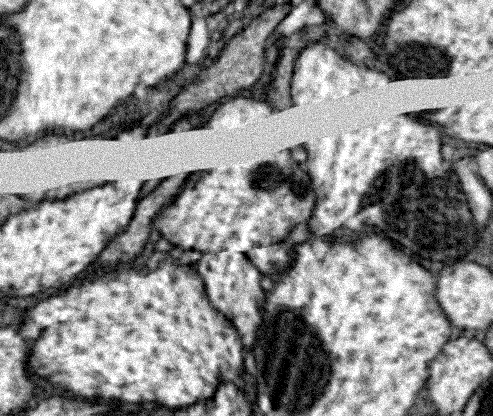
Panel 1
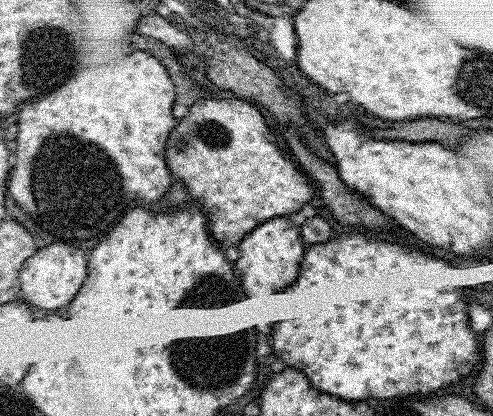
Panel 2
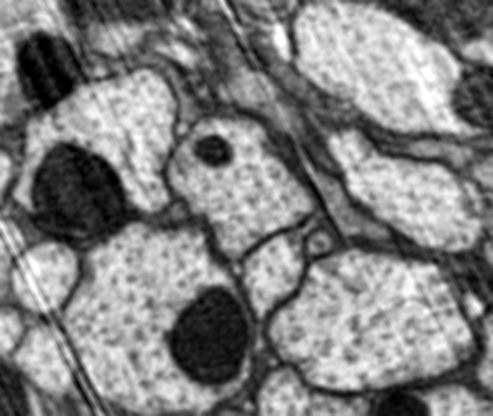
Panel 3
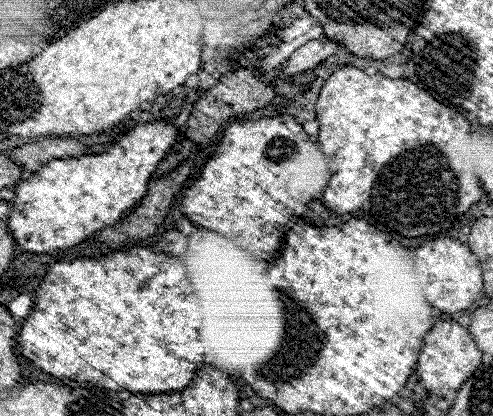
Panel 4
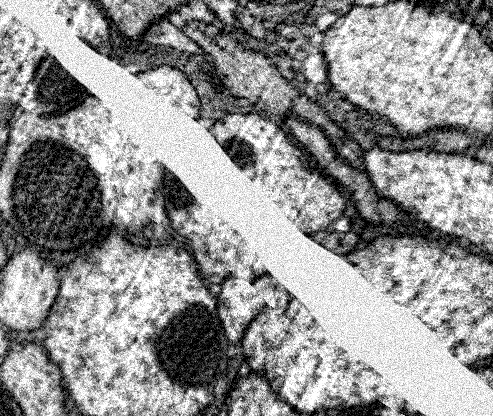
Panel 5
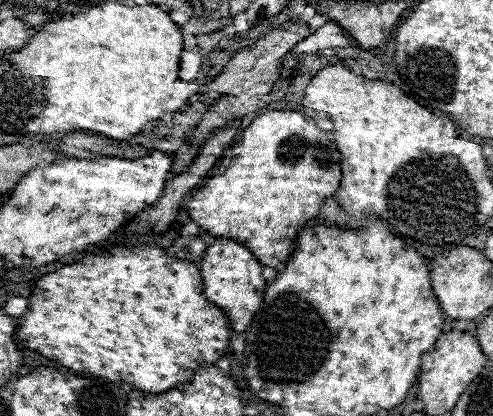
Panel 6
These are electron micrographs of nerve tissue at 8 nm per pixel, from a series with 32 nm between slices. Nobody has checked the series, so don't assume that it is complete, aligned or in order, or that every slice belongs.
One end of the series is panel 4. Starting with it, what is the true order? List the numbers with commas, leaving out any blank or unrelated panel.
4, 3, 2, 1, 6, 5

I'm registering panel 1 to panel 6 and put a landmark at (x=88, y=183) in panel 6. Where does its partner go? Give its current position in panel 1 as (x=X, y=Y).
(x=63, y=222)

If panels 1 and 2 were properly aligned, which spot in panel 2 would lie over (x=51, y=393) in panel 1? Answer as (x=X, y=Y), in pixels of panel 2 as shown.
(x=458, y=392)

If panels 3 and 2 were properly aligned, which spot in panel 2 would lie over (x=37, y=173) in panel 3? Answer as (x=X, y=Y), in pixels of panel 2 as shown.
(x=32, y=162)

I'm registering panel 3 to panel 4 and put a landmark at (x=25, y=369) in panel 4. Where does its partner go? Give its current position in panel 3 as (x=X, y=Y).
(x=467, y=369)

